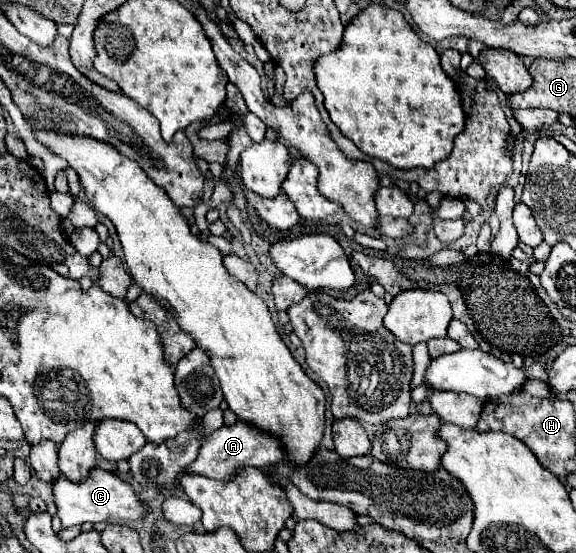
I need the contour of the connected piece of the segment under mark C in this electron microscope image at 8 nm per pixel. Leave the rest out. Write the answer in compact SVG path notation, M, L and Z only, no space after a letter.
M99 467L91 469L89 477L81 483L67 481L67 477L59 477L57 481L53 481L53 499L63 527L97 523L97 521L107 521L107 523L121 523L129 519L135 521L147 513L147 507L141 505L141 501L135 497L129 483L121 481L115 473Z

